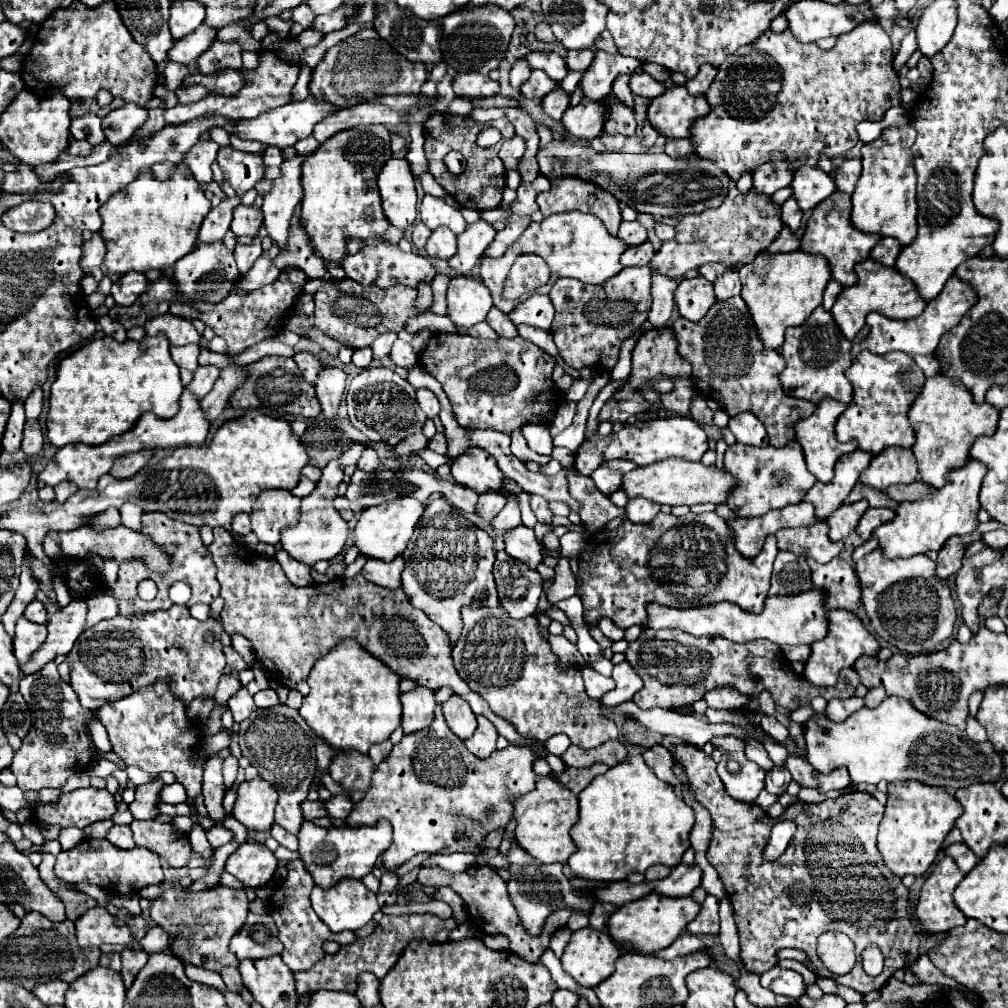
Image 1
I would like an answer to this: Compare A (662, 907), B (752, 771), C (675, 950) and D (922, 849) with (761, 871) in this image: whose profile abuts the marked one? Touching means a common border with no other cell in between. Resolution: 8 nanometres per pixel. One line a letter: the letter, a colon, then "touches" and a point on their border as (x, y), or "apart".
A: apart
B: touches (726, 789)
C: apart
D: touches (878, 849)

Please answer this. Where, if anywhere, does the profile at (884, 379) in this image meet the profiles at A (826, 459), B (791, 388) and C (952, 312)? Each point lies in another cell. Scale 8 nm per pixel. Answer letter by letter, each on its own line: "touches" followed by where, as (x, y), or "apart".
A: touches (835, 431)
B: touches (849, 381)
C: touches (887, 353)

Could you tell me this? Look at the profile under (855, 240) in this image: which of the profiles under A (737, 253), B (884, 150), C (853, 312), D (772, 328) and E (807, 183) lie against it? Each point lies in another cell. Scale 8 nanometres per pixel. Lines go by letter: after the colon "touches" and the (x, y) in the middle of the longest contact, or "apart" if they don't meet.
A: apart
B: touches (855, 226)
C: touches (855, 273)
D: touches (820, 254)
E: touches (824, 199)

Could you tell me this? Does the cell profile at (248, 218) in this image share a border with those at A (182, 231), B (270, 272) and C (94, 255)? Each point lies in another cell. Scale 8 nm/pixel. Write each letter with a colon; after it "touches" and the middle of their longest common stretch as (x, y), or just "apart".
A: apart
B: apart
C: apart

